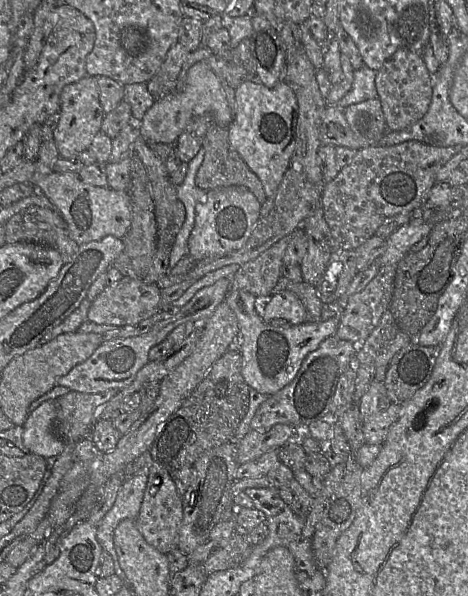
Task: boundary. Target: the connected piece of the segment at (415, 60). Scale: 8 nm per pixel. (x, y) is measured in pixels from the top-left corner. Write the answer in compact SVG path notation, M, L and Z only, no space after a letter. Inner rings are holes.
M406 48L398 49L376 71L375 86L389 131L404 130L420 120L432 99L432 78L421 55Z

